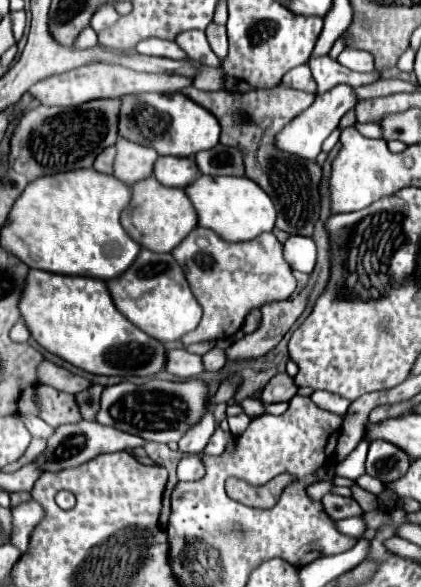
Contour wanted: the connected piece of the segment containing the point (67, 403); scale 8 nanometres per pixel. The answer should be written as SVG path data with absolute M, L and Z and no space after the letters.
M37 386L37 400L39 400L39 418L43 418L53 428L81 420L73 394L59 392L51 386Z

